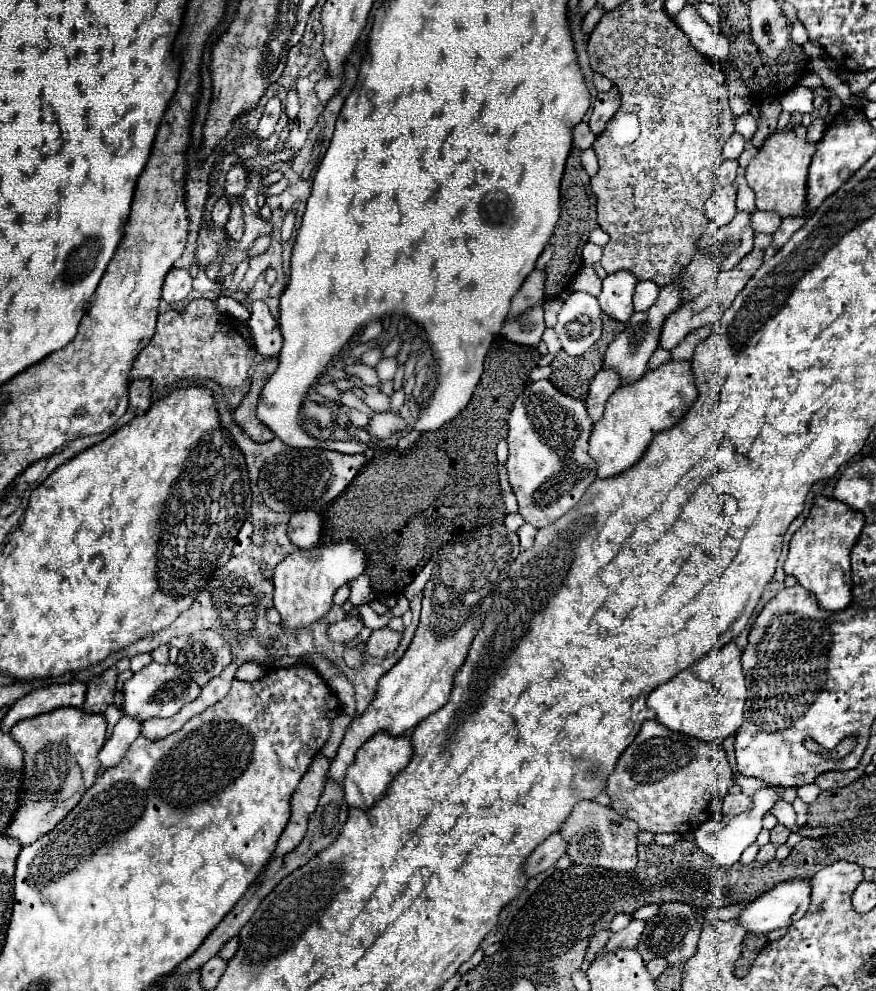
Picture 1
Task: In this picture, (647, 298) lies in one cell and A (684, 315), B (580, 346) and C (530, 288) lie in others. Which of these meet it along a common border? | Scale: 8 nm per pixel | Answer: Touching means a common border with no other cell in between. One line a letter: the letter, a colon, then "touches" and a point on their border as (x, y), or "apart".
A: apart
B: apart
C: apart

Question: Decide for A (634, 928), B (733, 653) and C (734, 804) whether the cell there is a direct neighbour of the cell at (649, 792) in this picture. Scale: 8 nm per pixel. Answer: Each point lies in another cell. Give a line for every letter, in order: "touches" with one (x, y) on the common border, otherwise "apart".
A: apart
B: touches (686, 734)
C: touches (722, 803)

